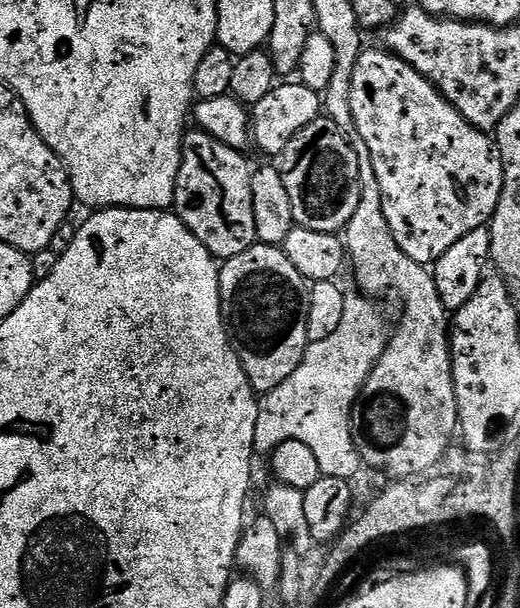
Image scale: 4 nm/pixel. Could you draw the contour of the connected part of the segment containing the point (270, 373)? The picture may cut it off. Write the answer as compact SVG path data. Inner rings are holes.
M256 244L241 252L241 256L226 259L219 267L219 295L231 348L241 360L245 376L256 395L265 395L277 388L277 384L289 380L289 376L297 372L297 364L301 364L309 345L307 321L311 295L307 279L301 276L301 272L297 272L297 268L293 268L289 256L285 256L280 247Z

